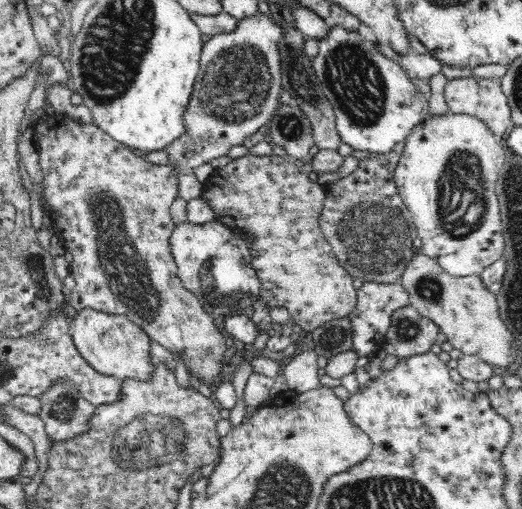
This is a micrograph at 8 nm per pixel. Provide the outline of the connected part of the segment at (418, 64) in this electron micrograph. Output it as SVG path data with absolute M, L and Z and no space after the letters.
M378 44L379 53L382 53L385 57L390 57L399 63L406 76L424 92L424 94L430 96L429 79L442 71L442 65L430 55L416 55L411 53L406 58L400 58L396 56L390 48Z

